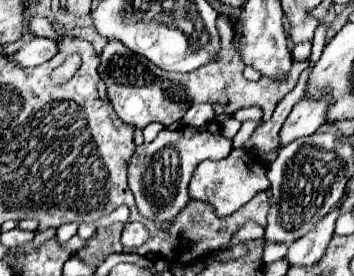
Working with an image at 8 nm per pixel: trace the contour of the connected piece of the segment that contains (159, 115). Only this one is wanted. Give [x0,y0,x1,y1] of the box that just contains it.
[99,19,307,129]

